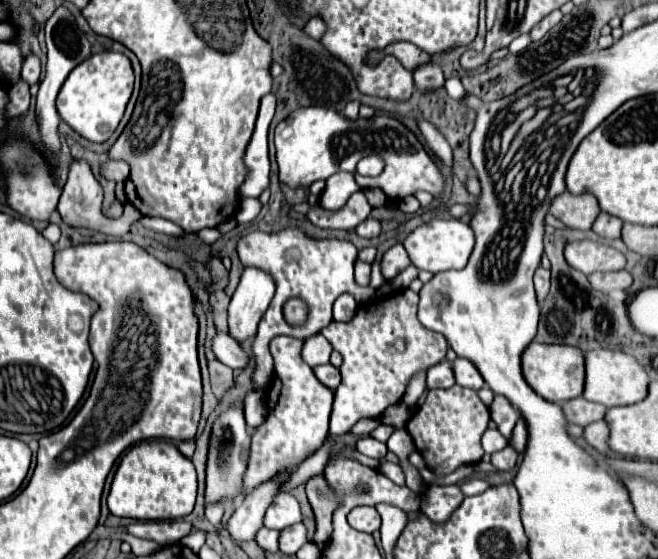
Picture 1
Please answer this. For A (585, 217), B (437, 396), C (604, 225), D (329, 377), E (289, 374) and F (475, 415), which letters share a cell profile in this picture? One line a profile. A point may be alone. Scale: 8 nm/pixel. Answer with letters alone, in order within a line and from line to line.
A
B F
C
D
E

